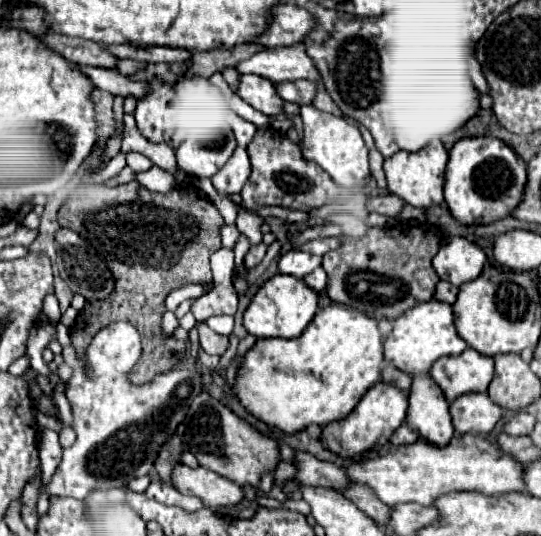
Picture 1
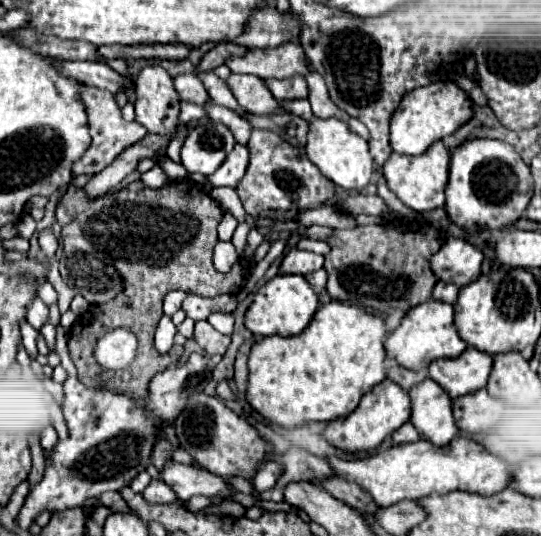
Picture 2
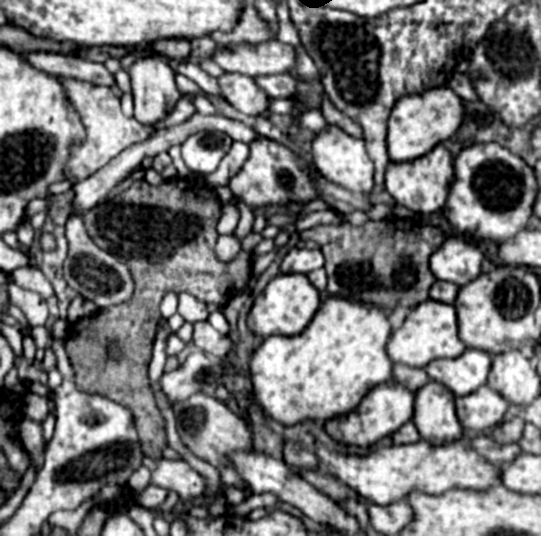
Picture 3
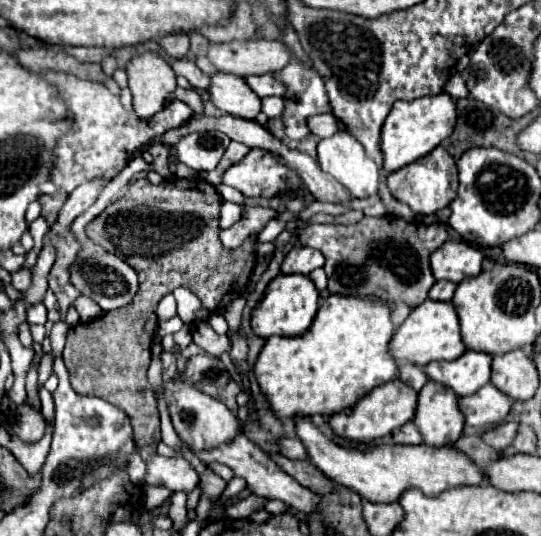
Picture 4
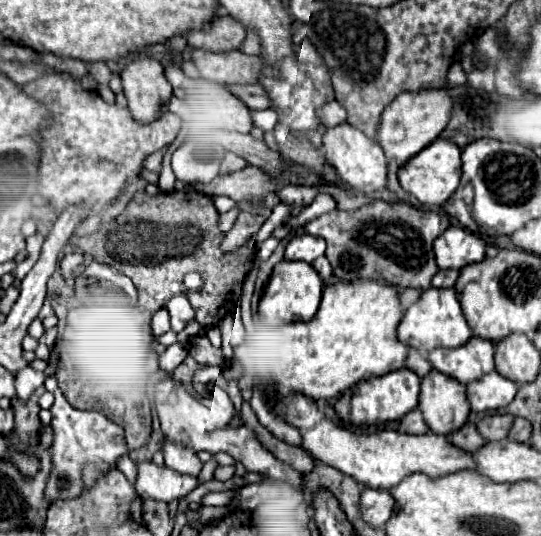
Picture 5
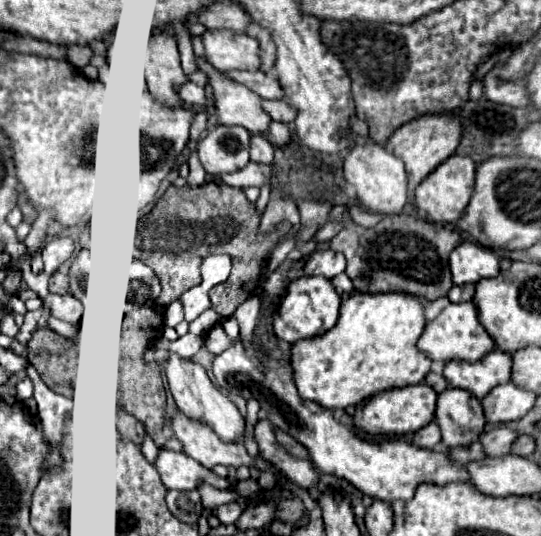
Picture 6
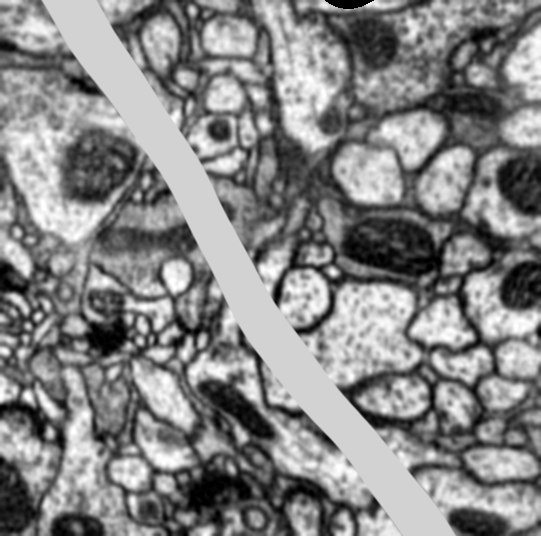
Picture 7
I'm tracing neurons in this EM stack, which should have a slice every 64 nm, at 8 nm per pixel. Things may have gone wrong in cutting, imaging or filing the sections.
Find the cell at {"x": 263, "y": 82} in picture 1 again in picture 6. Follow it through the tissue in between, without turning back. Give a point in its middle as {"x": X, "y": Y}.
{"x": 235, "y": 104}

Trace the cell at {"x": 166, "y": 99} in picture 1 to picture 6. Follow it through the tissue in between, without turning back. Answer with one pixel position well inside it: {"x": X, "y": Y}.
{"x": 160, "y": 65}

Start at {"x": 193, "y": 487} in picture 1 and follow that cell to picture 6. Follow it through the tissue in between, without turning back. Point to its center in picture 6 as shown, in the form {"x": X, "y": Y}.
{"x": 178, "y": 472}

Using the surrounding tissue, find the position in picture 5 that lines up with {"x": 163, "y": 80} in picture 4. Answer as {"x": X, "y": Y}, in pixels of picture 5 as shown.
{"x": 160, "y": 92}

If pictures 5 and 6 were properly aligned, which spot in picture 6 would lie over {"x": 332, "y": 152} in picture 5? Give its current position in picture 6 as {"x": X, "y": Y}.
{"x": 351, "y": 167}

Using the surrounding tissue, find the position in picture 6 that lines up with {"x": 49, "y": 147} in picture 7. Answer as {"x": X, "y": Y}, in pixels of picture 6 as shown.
{"x": 48, "y": 134}

